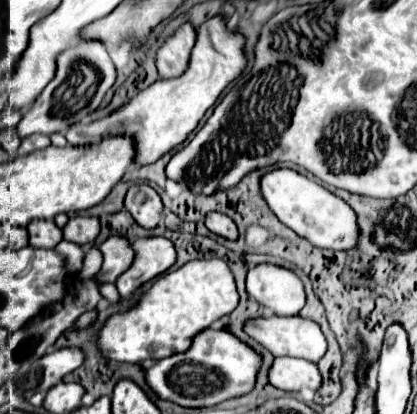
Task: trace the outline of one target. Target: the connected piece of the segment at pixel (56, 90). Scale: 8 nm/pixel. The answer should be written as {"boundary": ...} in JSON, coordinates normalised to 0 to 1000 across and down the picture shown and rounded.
{"boundary":[[[192,85],[177,114],[139,133],[134,181],[91,229],[62,283],[43,297],[43,326],[67,331],[77,321],[106,321],[106,326],[125,326],[134,316],[158,321],[158,312],[173,297],[192,292],[206,273],[235,263],[245,234],[273,205],[273,196],[278,196],[278,167],[254,128],[249,104]]]}

